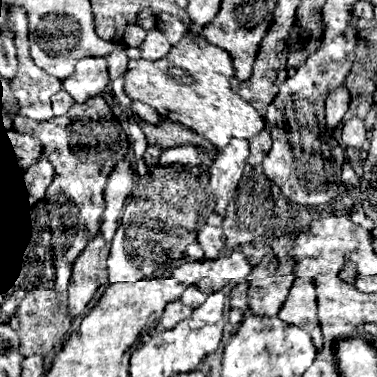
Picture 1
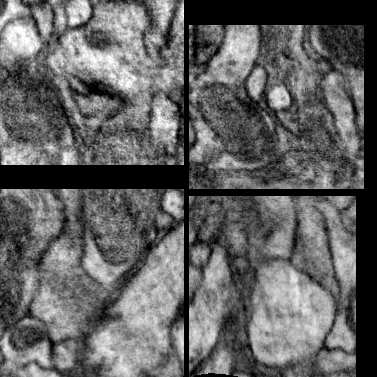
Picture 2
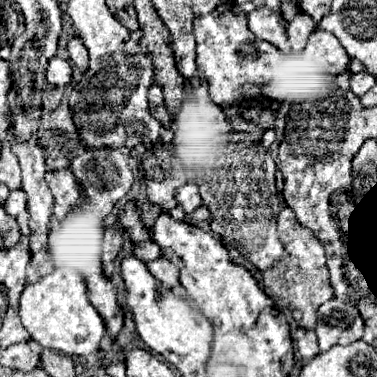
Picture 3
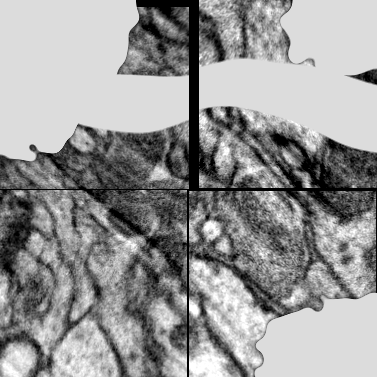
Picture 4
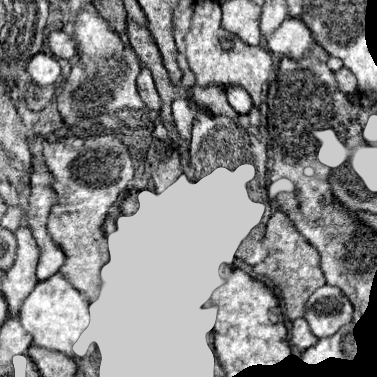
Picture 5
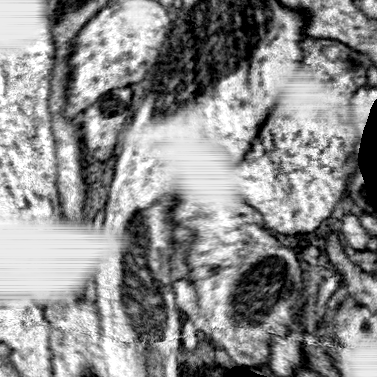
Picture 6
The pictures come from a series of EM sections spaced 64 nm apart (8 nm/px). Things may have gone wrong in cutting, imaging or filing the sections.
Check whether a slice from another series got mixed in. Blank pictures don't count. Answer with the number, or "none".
6

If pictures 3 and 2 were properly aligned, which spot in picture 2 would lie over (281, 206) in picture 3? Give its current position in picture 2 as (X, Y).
(78, 220)

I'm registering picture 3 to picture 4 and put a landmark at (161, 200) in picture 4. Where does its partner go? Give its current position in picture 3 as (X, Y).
(139, 148)

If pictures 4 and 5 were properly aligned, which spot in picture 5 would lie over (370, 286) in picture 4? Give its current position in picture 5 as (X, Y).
(325, 228)

